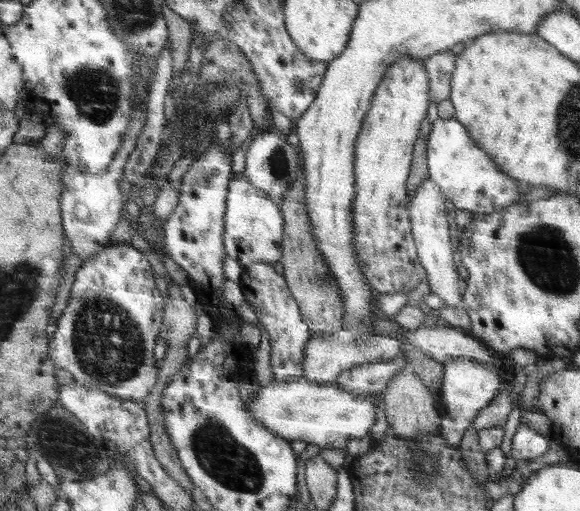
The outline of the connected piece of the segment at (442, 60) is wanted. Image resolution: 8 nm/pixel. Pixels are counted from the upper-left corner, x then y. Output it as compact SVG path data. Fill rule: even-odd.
M450 50L439 52L422 61L427 77L430 79L431 102L439 104L451 95L450 79L455 69L456 56Z

